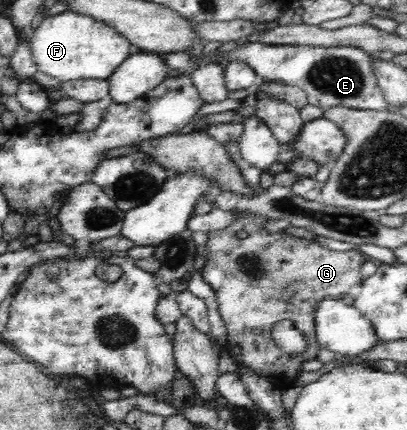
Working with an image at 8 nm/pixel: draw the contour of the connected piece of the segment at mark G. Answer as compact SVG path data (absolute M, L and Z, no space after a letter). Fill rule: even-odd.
M241 206L231 210L235 221L227 229L221 232L207 233L209 242L203 249L206 258L205 265L200 273L215 292L218 302L218 311L225 322L227 329L226 347L231 357L238 365L253 370L255 374L263 377L263 380L273 381L276 386L285 388L292 385L295 377L301 373L303 363L317 359L317 353L322 348L316 339L315 333L315 309L325 299L343 299L343 293L347 293L353 285L361 283L362 275L360 267L367 260L367 255L358 249L351 251L331 251L309 239L300 239L285 233L284 230L275 234L265 232L264 223L269 221L266 217L248 215L241 210ZM238 232L249 233L246 240L237 238ZM289 320L293 322L295 329L299 330L307 339L307 351L289 355L285 353L273 339L272 327L278 321Z

